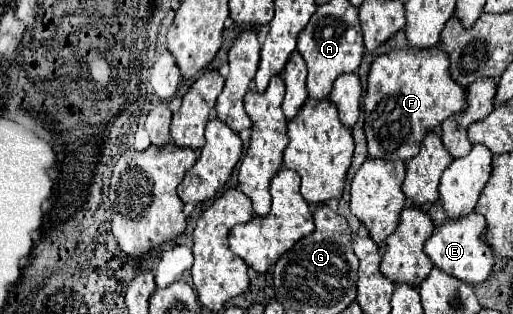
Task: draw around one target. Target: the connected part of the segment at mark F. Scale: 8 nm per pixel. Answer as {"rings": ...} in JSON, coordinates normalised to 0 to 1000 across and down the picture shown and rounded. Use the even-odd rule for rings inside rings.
{"rings":[[[858,150],[834,162],[760,162],[733,182],[721,213],[710,334],[710,424],[717,500],[795,519],[819,475],[823,443],[869,379],[908,341],[908,290],[873,239],[873,175]]]}

